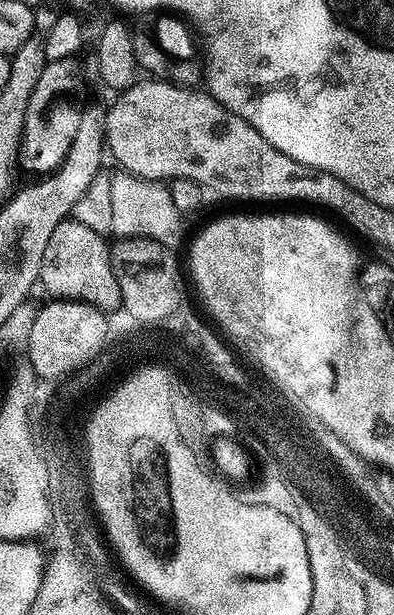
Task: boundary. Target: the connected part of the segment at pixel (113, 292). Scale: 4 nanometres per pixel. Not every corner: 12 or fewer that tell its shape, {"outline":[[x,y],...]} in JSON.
{"outline":[[74,219],[54,228],[38,284],[104,311],[123,303],[108,242]]}

